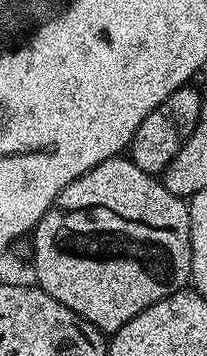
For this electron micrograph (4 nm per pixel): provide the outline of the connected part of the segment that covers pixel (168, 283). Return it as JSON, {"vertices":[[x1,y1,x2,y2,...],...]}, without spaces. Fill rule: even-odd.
{"vertices":[[128,156,103,160,103,164,95,164,95,168,83,172,83,176,79,176,79,180,67,184,67,188,63,188,63,192,59,192,59,196,51,204,49,211,38,220,37,229,31,234,31,241,34,248,35,272,37,273,36,285,49,293,55,300,59,300,59,304,71,308,71,312,75,312,83,320,95,324,95,328,99,328,101,333,106,336,112,336,119,328,123,328,123,324,127,324,127,320,131,320,135,316,139,316,139,312,151,308,151,304,171,296,177,290,186,289,191,278,191,232,189,231,188,201,167,192,165,183,160,177,143,172,143,168,139,168]]}

